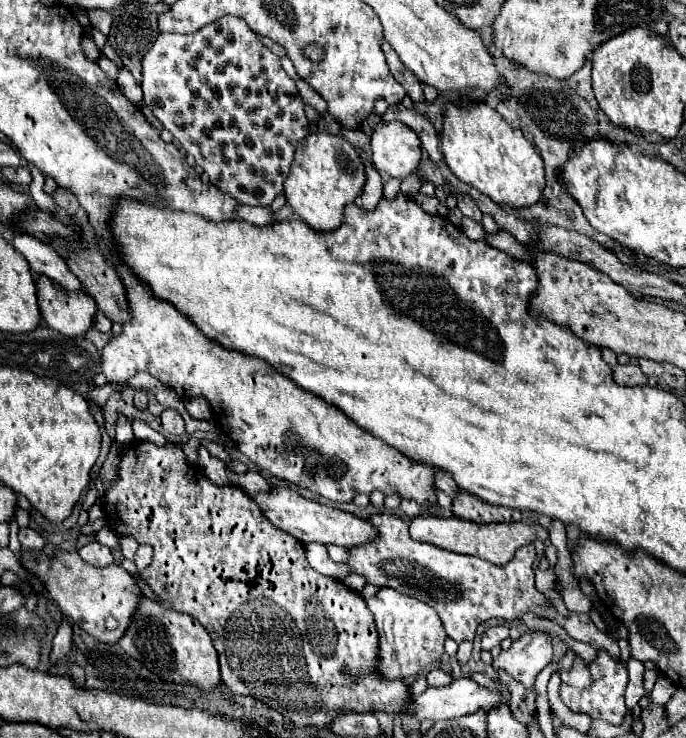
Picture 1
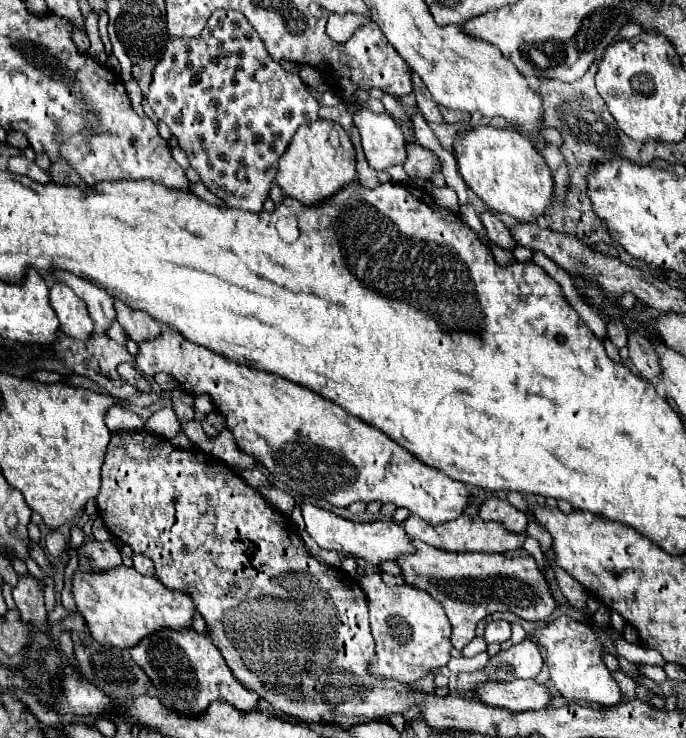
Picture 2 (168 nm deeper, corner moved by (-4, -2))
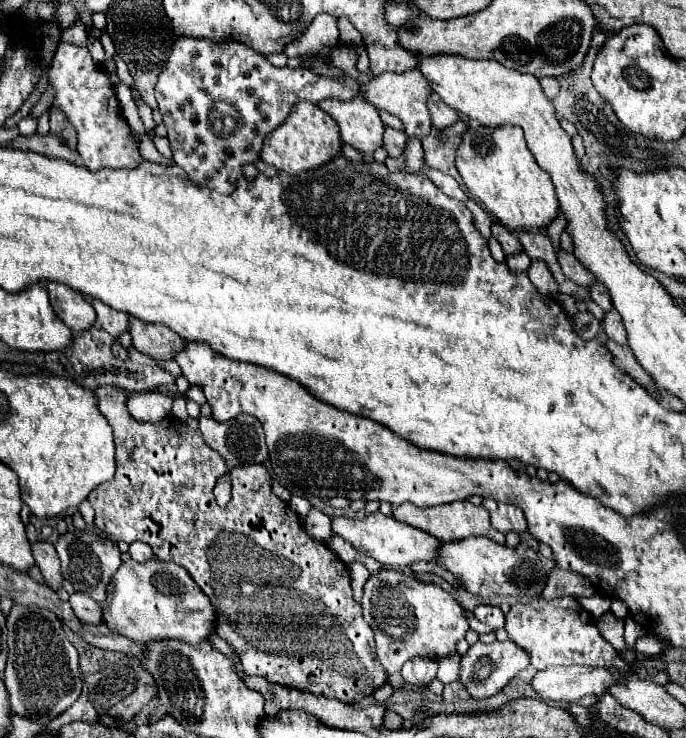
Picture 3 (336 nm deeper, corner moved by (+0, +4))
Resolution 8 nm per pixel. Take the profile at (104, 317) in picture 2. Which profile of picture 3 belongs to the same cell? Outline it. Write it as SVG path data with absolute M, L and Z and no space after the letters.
M90 300L96 314L98 314L98 322L102 324L102 328L112 334L114 338L118 338L120 334L128 332L128 326L130 326L130 314L126 312L120 312L120 310L112 310L108 308L104 302L100 300Z

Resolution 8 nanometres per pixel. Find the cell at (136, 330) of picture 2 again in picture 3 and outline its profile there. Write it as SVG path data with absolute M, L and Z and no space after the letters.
M130 318L130 334L134 348L158 362L172 360L184 348L184 340L164 324L148 324Z

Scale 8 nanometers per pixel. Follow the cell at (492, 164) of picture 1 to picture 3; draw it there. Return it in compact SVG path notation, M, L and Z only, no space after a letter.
M470 126L456 152L456 168L470 196L510 230L546 228L558 216L558 198L552 180L536 164L522 130L516 126Z

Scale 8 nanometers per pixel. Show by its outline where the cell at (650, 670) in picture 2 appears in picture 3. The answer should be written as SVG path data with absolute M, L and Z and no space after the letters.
M608 612L606 618L596 620L596 628L600 630L600 636L606 642L610 642L616 650L624 650L626 648L624 646L624 638L622 638L622 634L624 634L624 620L620 620L612 612Z

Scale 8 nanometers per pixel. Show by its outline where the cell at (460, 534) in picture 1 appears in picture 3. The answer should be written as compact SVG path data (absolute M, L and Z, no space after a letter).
M456 500L452 504L444 504L444 506L436 506L436 508L418 508L418 506L412 506L412 504L404 502L398 508L394 508L392 516L400 522L406 522L410 526L418 526L420 530L426 530L428 534L434 534L442 542L454 542L454 540L462 540L462 538L468 538L468 536L486 536L486 538L490 538L498 544L504 544L504 534L500 534L498 530L494 530L490 526L488 510L484 510L484 506L476 506L468 500Z

